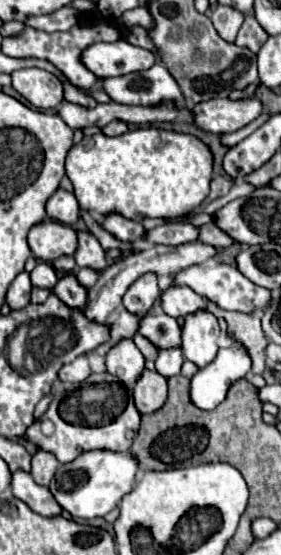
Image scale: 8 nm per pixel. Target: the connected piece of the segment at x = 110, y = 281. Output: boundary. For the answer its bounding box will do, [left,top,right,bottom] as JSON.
[86,244,216,322]

